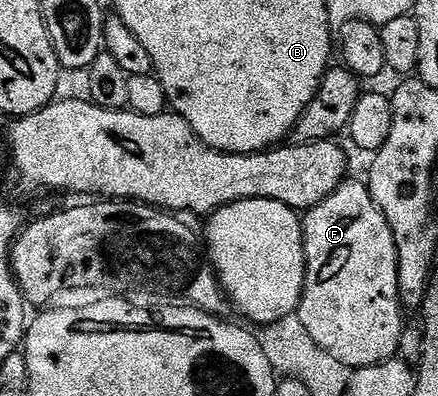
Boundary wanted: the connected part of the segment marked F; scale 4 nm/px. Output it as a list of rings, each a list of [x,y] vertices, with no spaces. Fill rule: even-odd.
[[[347,180],[336,188],[336,192],[332,192],[332,196],[325,198],[320,205],[305,211],[304,237],[306,239],[306,287],[302,290],[302,302],[297,308],[296,317],[304,324],[308,336],[312,336],[312,340],[316,340],[316,344],[320,344],[320,348],[327,350],[333,358],[340,360],[340,364],[344,364],[349,368],[385,364],[389,358],[395,357],[399,353],[402,345],[402,328],[404,325],[402,313],[404,313],[404,307],[398,296],[396,240],[392,236],[392,228],[388,228],[388,220],[384,216],[384,212],[380,212],[376,200],[372,200],[369,185],[366,182]]]

